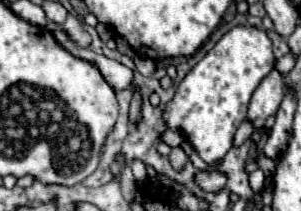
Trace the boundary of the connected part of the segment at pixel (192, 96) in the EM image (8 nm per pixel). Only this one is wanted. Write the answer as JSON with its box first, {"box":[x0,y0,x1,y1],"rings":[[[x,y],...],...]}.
{"box":[165,25,275,163],"rings":[[[251,25],[233,27],[185,75],[175,91],[175,97],[165,103],[165,125],[181,131],[205,163],[223,159],[233,147],[233,135],[237,127],[247,119],[247,107],[253,91],[273,67],[275,57],[267,33]]]}

